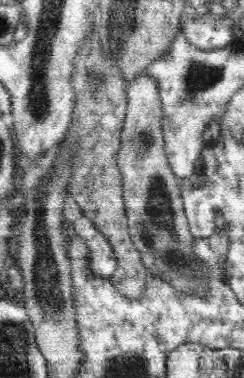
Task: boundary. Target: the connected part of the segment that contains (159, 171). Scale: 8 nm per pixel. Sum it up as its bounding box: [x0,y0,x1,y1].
[116,69,209,295]

